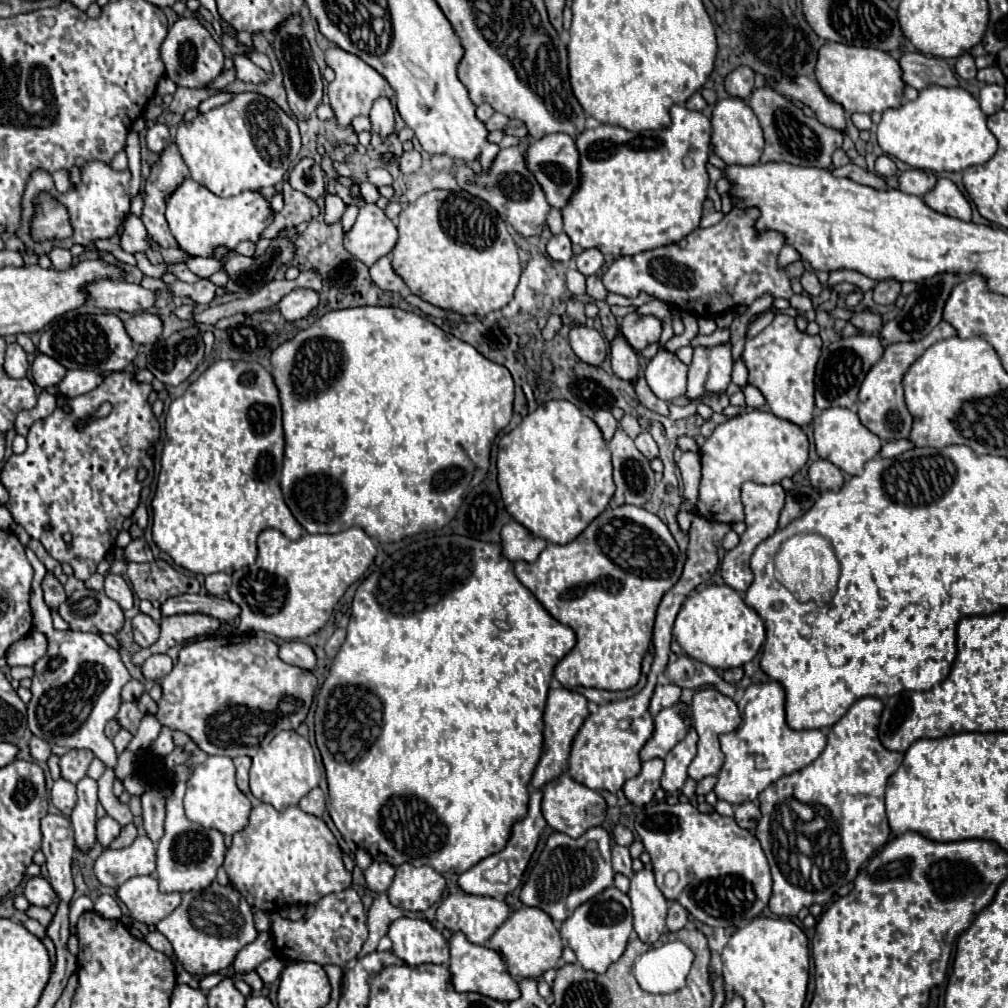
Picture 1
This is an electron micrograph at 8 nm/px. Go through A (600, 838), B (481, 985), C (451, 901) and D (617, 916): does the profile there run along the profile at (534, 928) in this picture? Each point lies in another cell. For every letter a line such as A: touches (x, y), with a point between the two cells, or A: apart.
A: touches (543, 911)
B: touches (502, 960)
C: touches (498, 927)
D: touches (560, 934)

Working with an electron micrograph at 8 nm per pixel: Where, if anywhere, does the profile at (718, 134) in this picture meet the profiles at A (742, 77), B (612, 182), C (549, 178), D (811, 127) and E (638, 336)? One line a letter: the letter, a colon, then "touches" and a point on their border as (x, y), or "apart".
A: touches (739, 98)
B: touches (711, 131)
C: apart
D: touches (760, 126)
E: apart

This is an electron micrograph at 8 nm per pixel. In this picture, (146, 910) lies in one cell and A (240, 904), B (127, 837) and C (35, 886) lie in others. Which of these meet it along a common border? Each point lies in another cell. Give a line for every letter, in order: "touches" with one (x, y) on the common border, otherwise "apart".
A: touches (171, 912)
B: apart
C: apart

